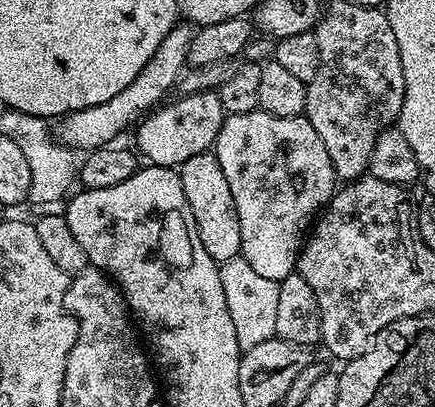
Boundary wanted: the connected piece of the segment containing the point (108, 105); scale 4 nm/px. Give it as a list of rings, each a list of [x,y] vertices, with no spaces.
[[[189,26],[173,27],[168,33],[168,37],[164,37],[164,41],[160,41],[160,49],[156,49],[156,53],[152,53],[148,65],[144,65],[144,69],[140,69],[136,81],[132,81],[132,85],[128,85],[128,89],[120,89],[120,93],[116,93],[116,97],[112,97],[112,101],[104,101],[104,105],[92,105],[88,109],[80,109],[65,116],[59,122],[62,124],[58,129],[56,127],[57,140],[82,153],[113,144],[117,140],[114,138],[129,123],[137,124],[143,116],[157,108],[169,96],[166,94],[173,87],[175,90],[176,84],[187,70],[193,40],[194,31]]]

